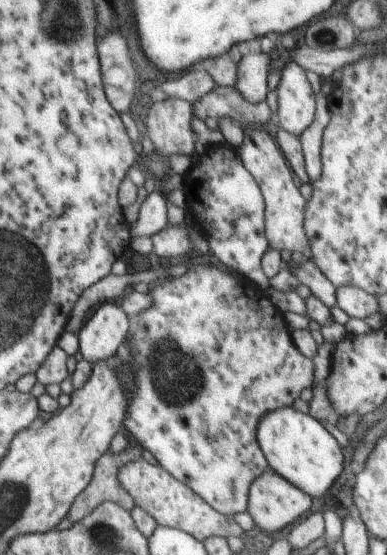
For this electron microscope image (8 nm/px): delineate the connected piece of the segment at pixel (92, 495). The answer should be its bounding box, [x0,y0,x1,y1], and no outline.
[68,446,142,522]

